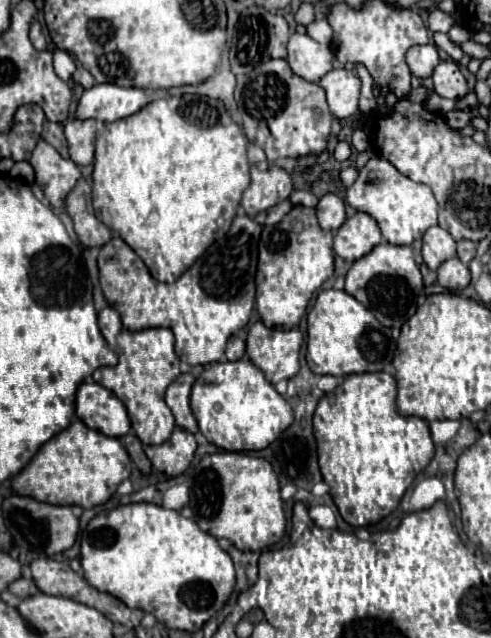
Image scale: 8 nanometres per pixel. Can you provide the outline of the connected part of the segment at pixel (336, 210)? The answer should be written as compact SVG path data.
M333 193L323 195L319 199L319 205L317 205L317 217L319 217L319 225L323 229L337 231L345 223L345 219L347 219L343 199L333 195Z

